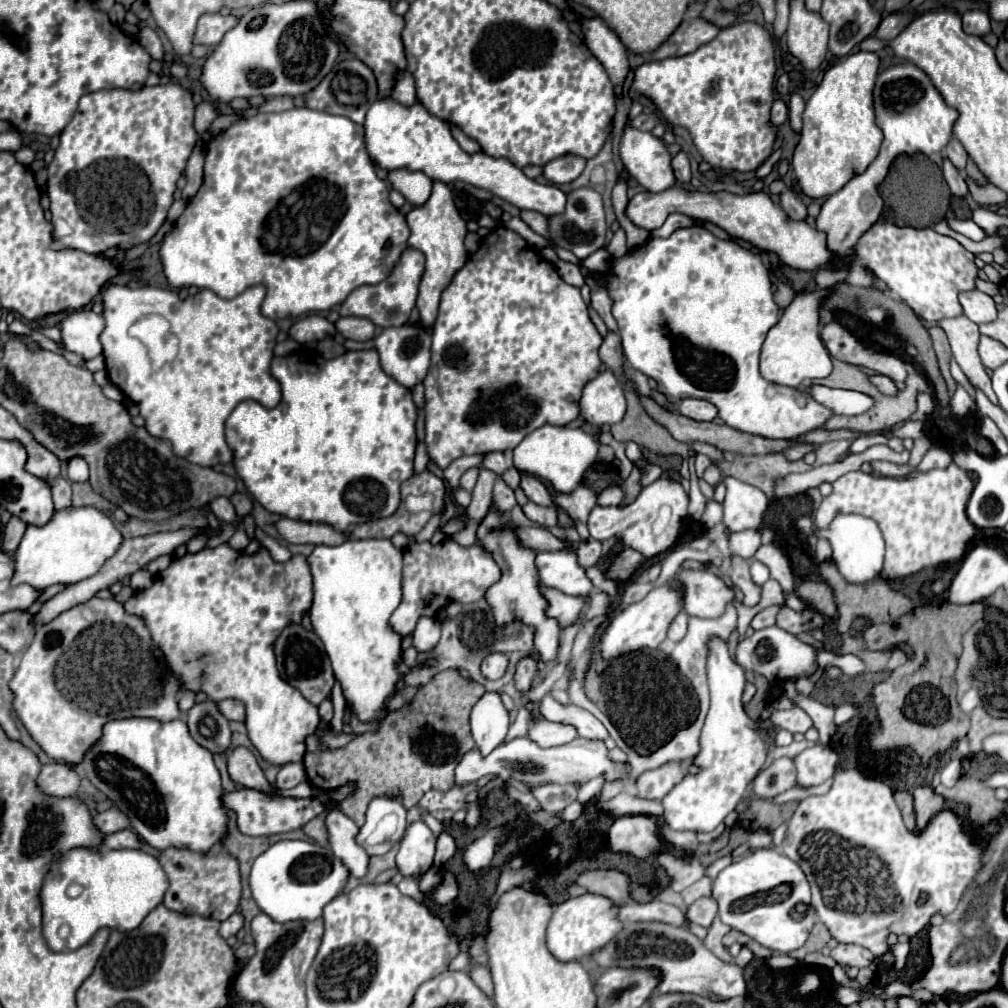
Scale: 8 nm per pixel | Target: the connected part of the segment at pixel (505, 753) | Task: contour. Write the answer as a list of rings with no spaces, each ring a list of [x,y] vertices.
[[[518,736],[512,740],[504,740],[488,756],[482,756],[480,750],[476,748],[468,750],[468,754],[464,754],[460,762],[456,764],[454,772],[456,772],[456,786],[478,782],[480,778],[490,776],[490,774],[494,774],[502,782],[516,778],[520,782],[532,782],[532,784],[542,784],[542,782],[576,784],[578,788],[598,776],[604,776],[606,782],[630,780],[630,766],[626,762],[610,760],[608,748],[602,740],[586,740],[586,738],[574,738],[572,742],[558,748],[540,748],[528,736]]]

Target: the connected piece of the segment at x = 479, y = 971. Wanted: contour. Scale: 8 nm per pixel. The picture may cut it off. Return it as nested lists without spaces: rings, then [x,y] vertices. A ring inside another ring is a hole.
[[[472,962],[470,966],[470,978],[474,980],[474,984],[478,988],[482,988],[490,998],[492,998],[492,976],[490,976],[490,968]]]

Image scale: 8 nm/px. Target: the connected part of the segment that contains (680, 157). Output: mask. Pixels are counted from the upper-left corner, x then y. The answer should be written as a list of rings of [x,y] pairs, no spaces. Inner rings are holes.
[[[678,152],[678,154],[672,158],[672,166],[674,166],[674,174],[676,174],[678,182],[682,182],[682,184],[690,184],[690,180],[692,180],[692,172],[690,172],[688,156],[686,156],[684,152]]]

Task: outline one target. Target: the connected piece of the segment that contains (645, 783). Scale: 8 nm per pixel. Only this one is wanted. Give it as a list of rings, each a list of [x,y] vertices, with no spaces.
[[[668,762],[656,770],[644,772],[636,780],[638,796],[648,800],[662,800],[672,790],[672,786],[676,786],[676,782],[680,782],[688,774],[696,774],[696,770],[700,770],[700,766],[696,766],[694,762]]]

